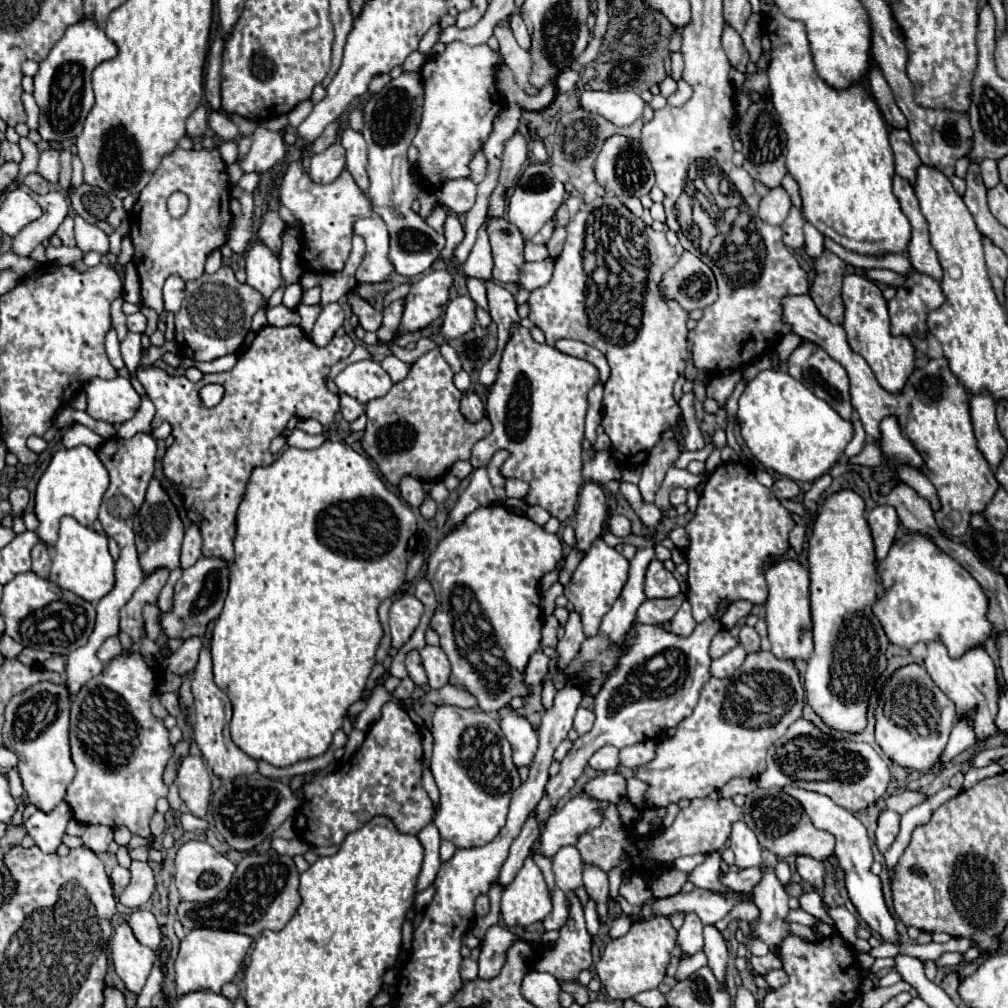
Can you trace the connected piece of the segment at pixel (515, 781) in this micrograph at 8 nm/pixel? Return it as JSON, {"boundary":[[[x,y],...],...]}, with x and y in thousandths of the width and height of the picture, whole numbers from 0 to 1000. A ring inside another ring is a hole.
{"boundary":[[[435,700],[429,712],[429,732],[431,746],[427,760],[437,782],[437,802],[433,806],[431,817],[437,823],[437,831],[448,835],[452,841],[470,841],[488,835],[502,817],[508,786],[516,780],[514,764],[508,756],[506,738],[500,732],[494,716],[482,706],[458,704],[452,700]]]}

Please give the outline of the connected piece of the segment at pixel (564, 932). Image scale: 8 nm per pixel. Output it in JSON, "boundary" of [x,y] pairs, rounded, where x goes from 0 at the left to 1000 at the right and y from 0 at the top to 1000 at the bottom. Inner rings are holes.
{"boundary":[[[563,887],[562,889],[567,897],[565,901],[565,911],[562,915],[562,919],[555,923],[555,931],[552,937],[539,941],[534,949],[534,952],[526,952],[526,960],[530,964],[544,964],[548,968],[552,968],[556,974],[569,974],[573,967],[581,960],[585,960],[587,952],[587,931],[581,925],[581,917],[579,917],[579,903],[575,899],[575,893],[571,891],[571,887]]]}

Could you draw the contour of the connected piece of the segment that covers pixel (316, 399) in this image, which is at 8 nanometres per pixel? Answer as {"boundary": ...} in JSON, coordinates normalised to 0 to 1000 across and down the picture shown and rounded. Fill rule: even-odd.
{"boundary":[[[264,323],[256,329],[250,343],[238,351],[234,363],[228,369],[204,371],[198,379],[188,379],[185,373],[167,373],[161,365],[155,363],[137,363],[135,375],[141,379],[149,397],[155,403],[151,426],[155,426],[163,418],[171,421],[171,431],[175,438],[163,450],[163,470],[175,480],[175,484],[183,492],[187,514],[194,518],[200,526],[200,534],[202,534],[200,552],[222,554],[226,558],[232,554],[234,508],[242,492],[246,472],[250,470],[250,464],[270,460],[272,454],[266,442],[284,425],[286,417],[312,415],[319,423],[331,419],[331,411],[337,407],[337,395],[335,391],[329,391],[323,385],[323,373],[327,371],[327,365],[339,355],[347,353],[349,347],[351,347],[351,339],[347,333],[341,335],[333,333],[323,345],[313,345],[296,323],[284,323],[284,325]],[[204,381],[222,383],[222,393],[216,403],[204,405],[200,401],[198,385]]]}

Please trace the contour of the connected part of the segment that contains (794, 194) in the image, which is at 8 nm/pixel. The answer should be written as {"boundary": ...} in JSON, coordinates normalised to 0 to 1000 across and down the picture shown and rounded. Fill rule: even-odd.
{"boundary":[[[784,173],[778,175],[778,179],[776,179],[776,187],[784,192],[786,202],[788,202],[790,206],[794,206],[794,204],[796,204],[796,198],[794,198],[794,192],[792,192],[792,183],[788,181],[788,177],[786,177]]]}

